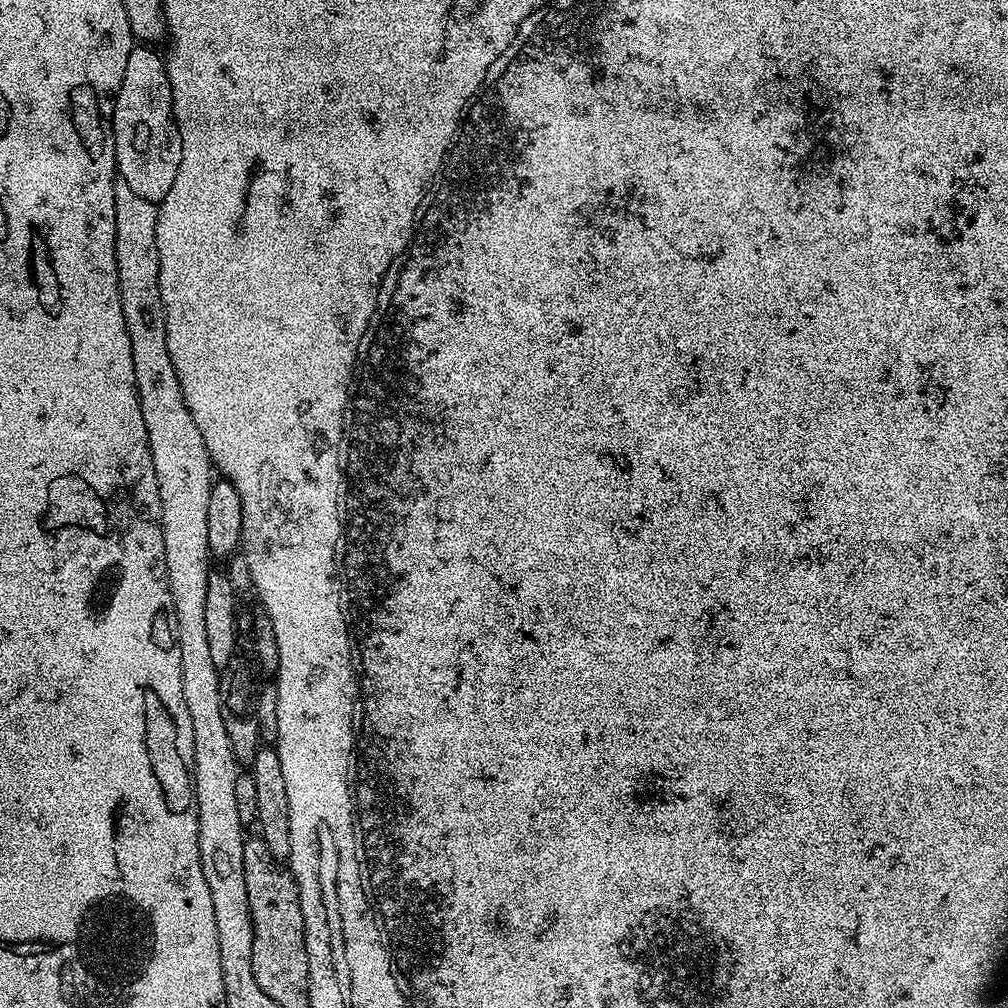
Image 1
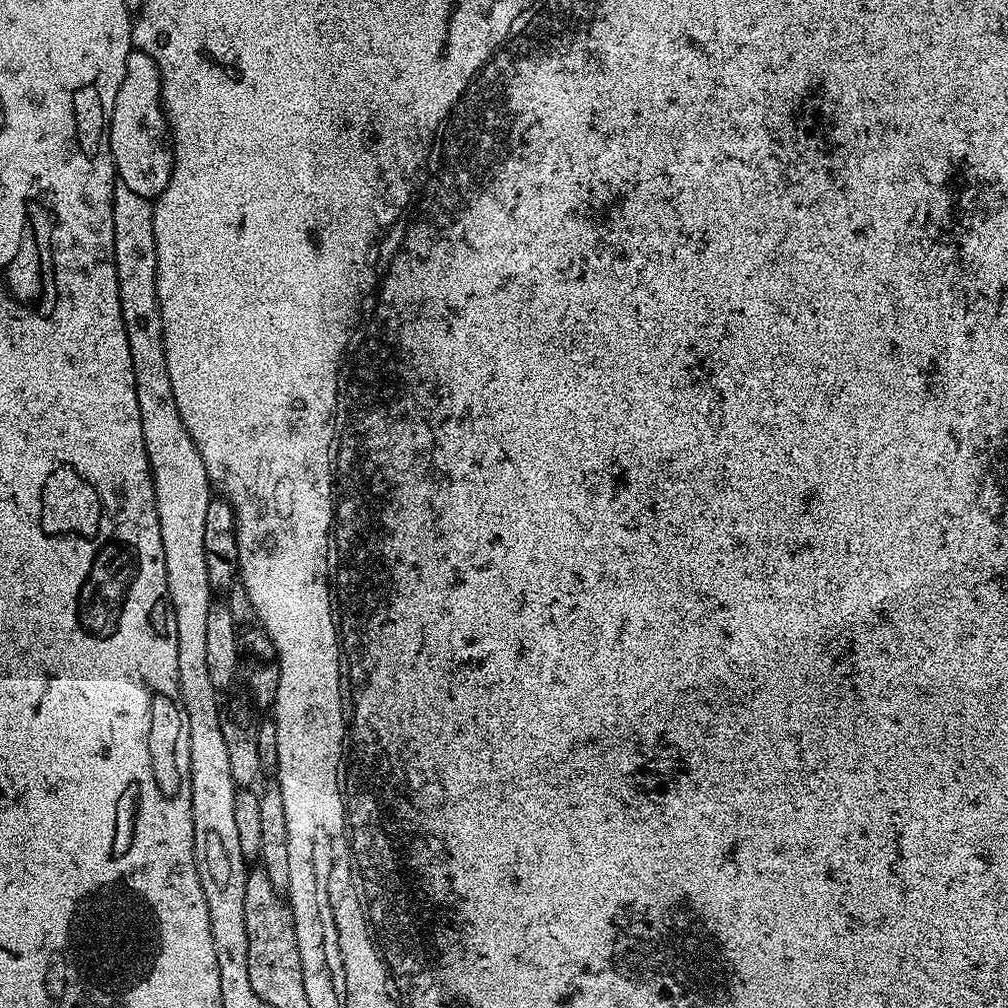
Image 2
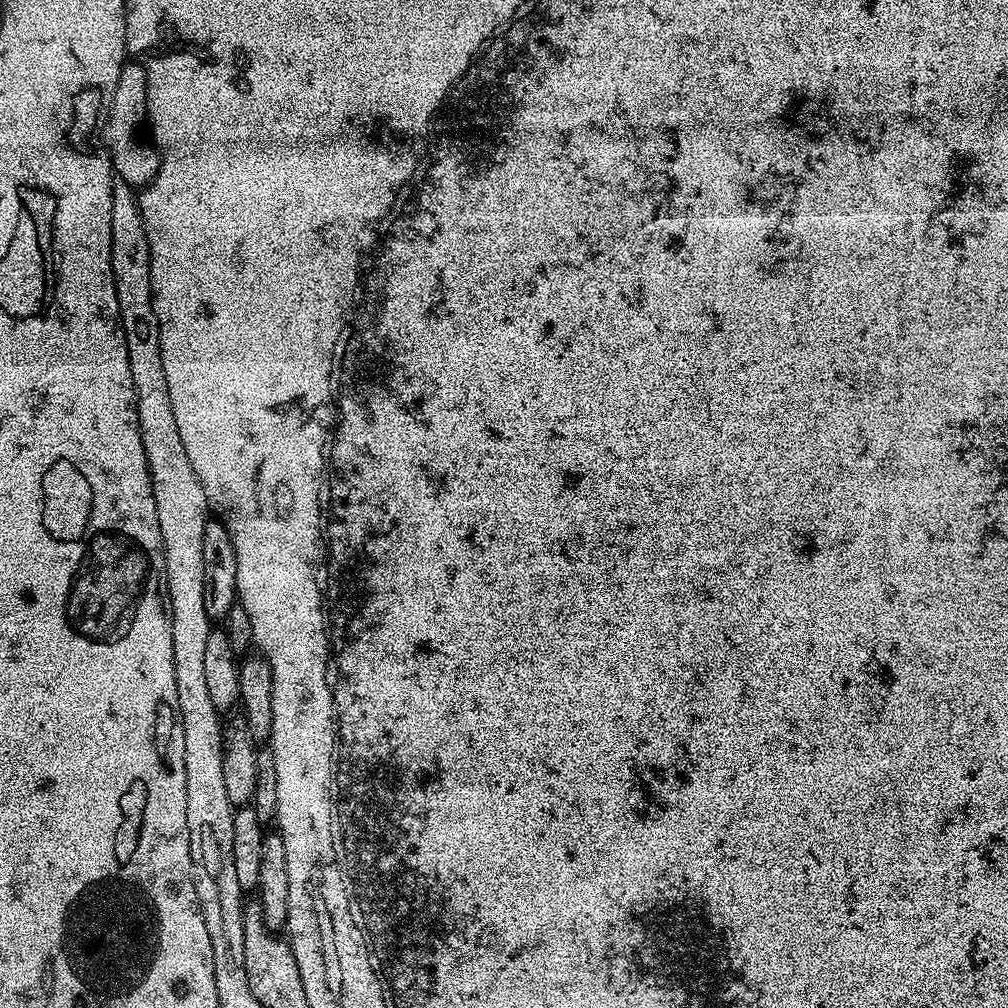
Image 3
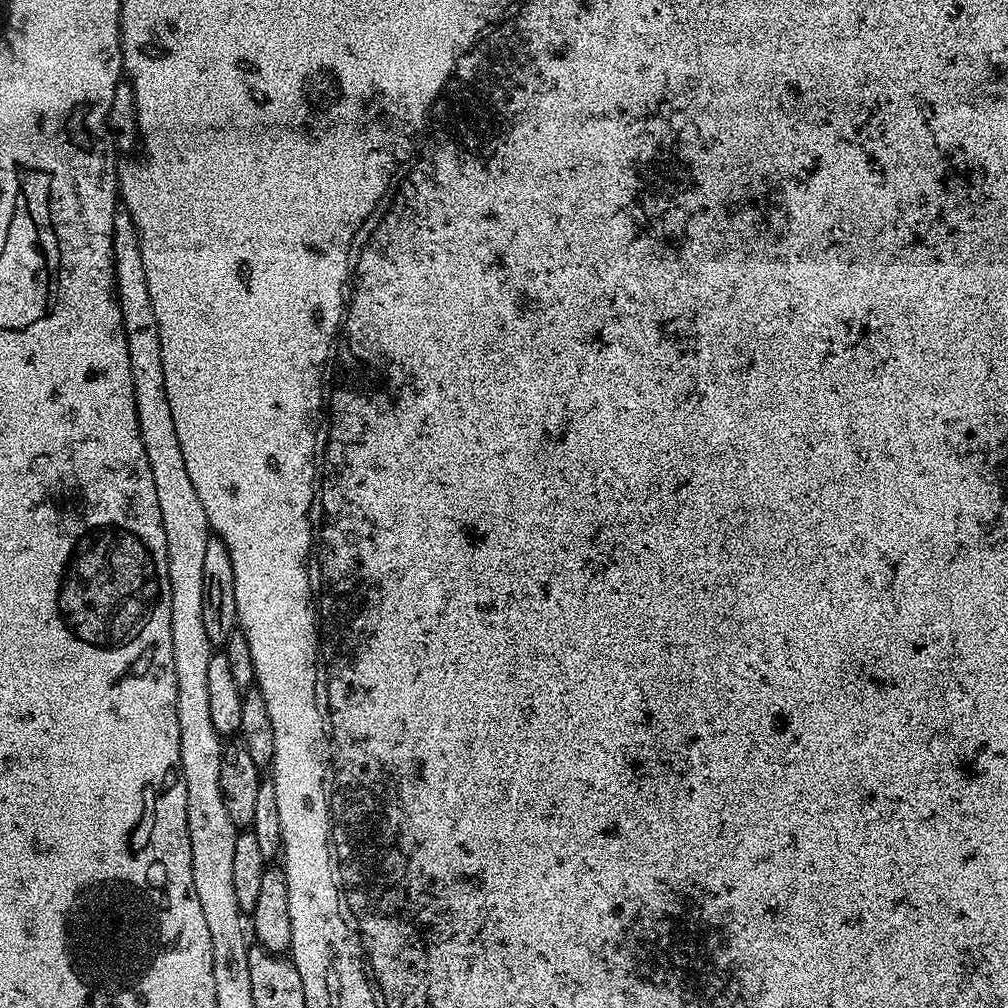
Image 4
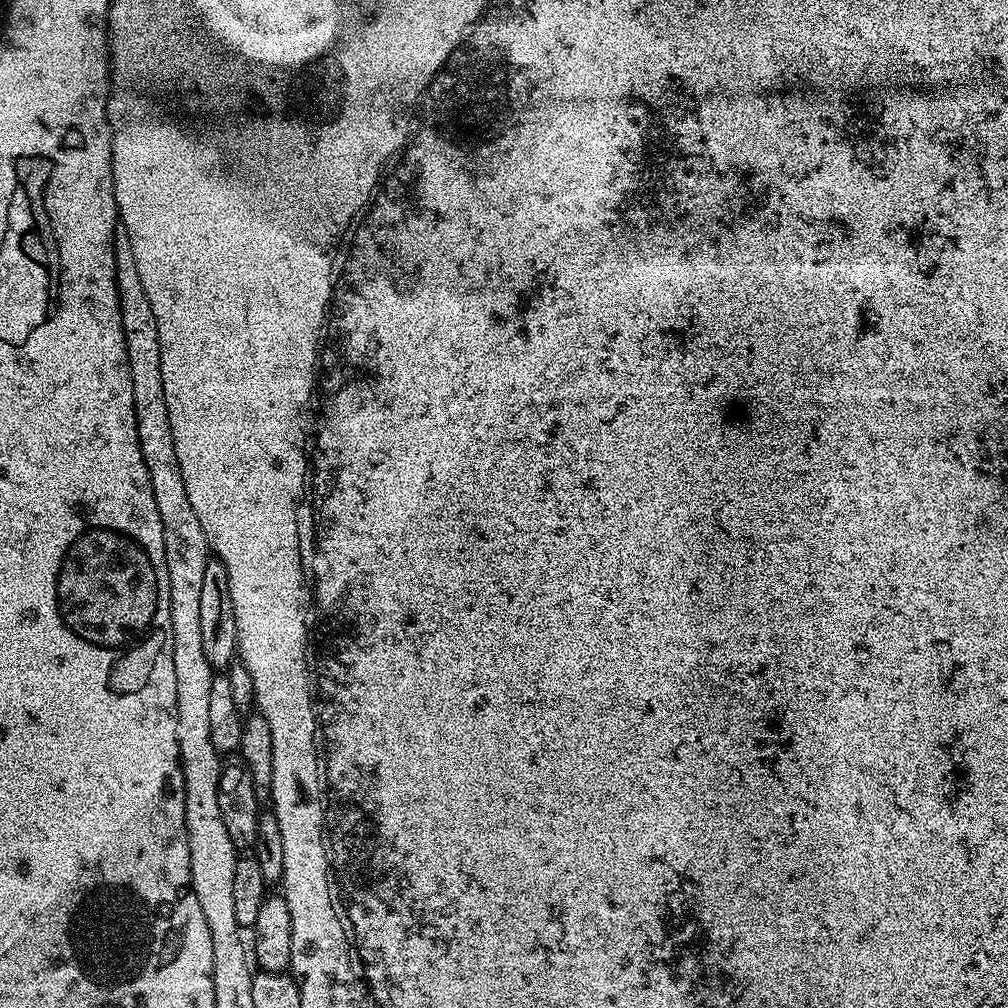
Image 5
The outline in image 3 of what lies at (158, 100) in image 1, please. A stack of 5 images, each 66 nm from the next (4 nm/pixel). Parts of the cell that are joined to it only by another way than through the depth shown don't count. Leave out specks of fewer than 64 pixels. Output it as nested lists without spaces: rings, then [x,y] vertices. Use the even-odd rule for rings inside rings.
[[[133,60],[125,61],[122,73],[118,76],[114,98],[106,112],[106,119],[101,127],[104,145],[109,151],[115,175],[133,188],[144,188],[152,183],[160,169],[160,156],[155,147],[149,142],[138,138],[147,119],[148,103],[146,102],[145,70]]]

